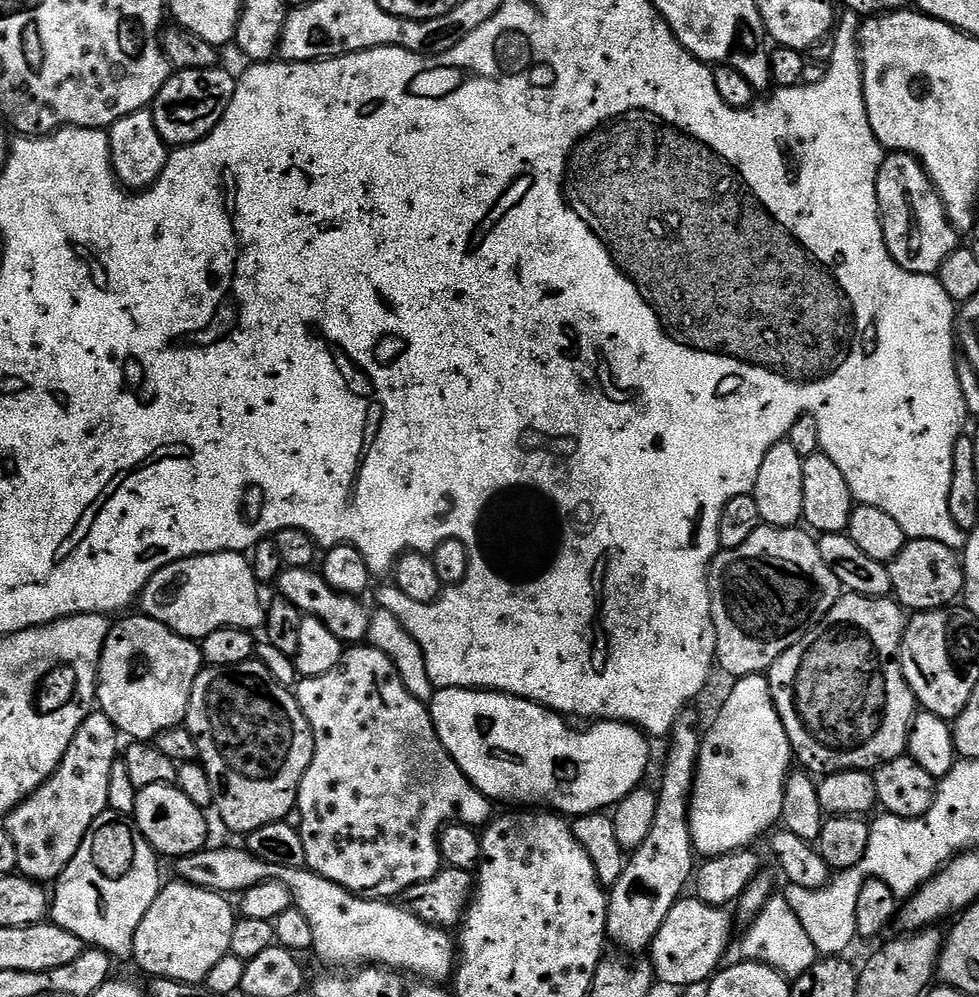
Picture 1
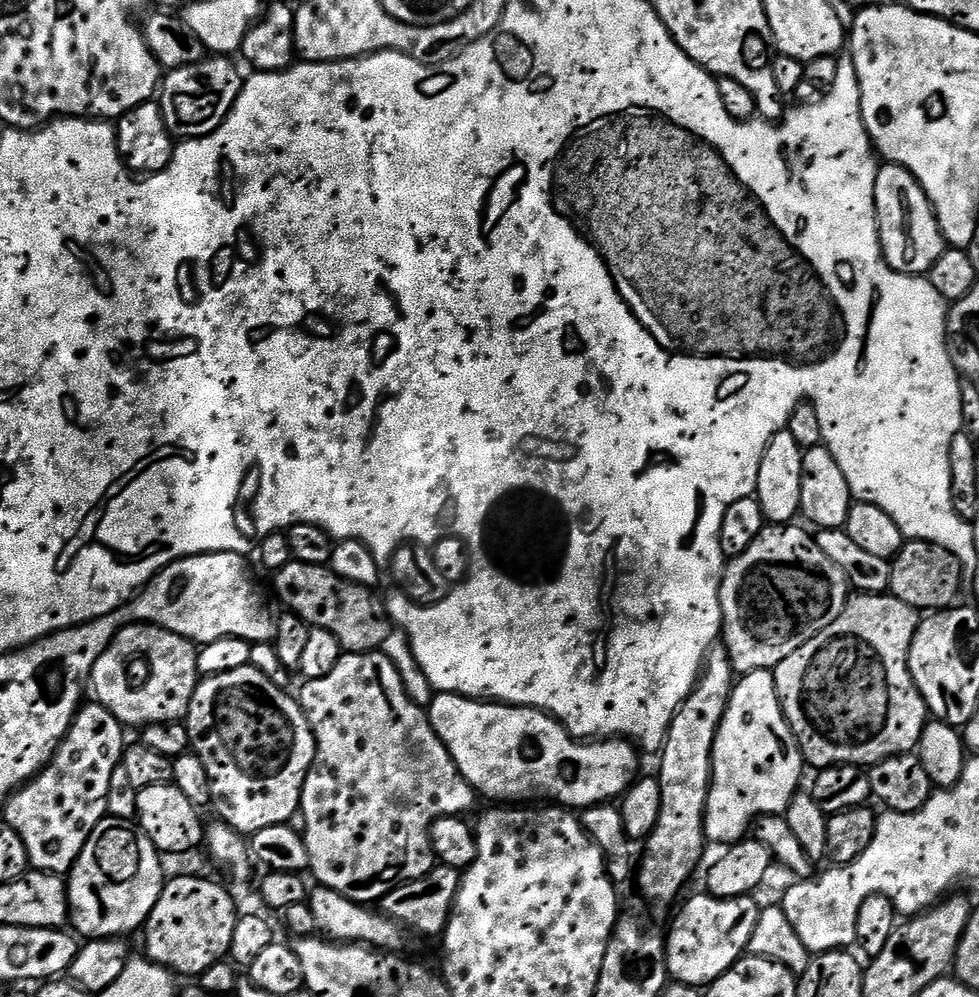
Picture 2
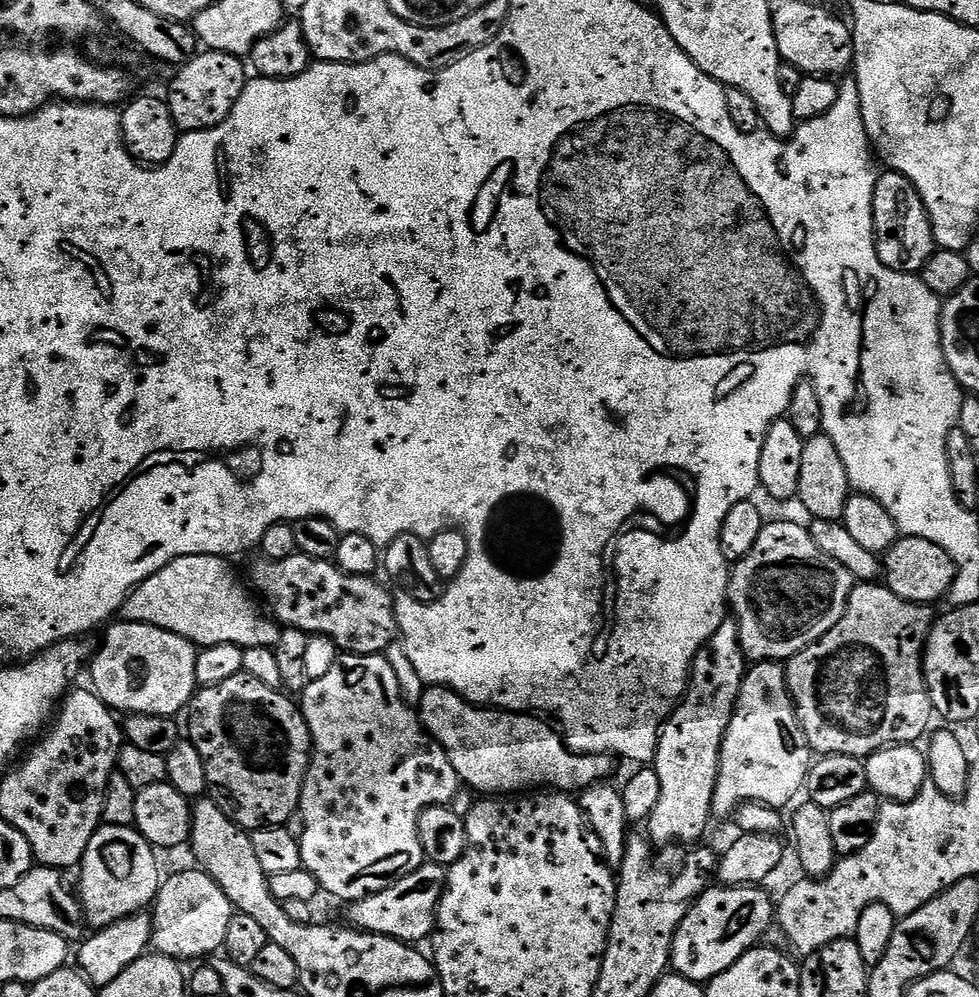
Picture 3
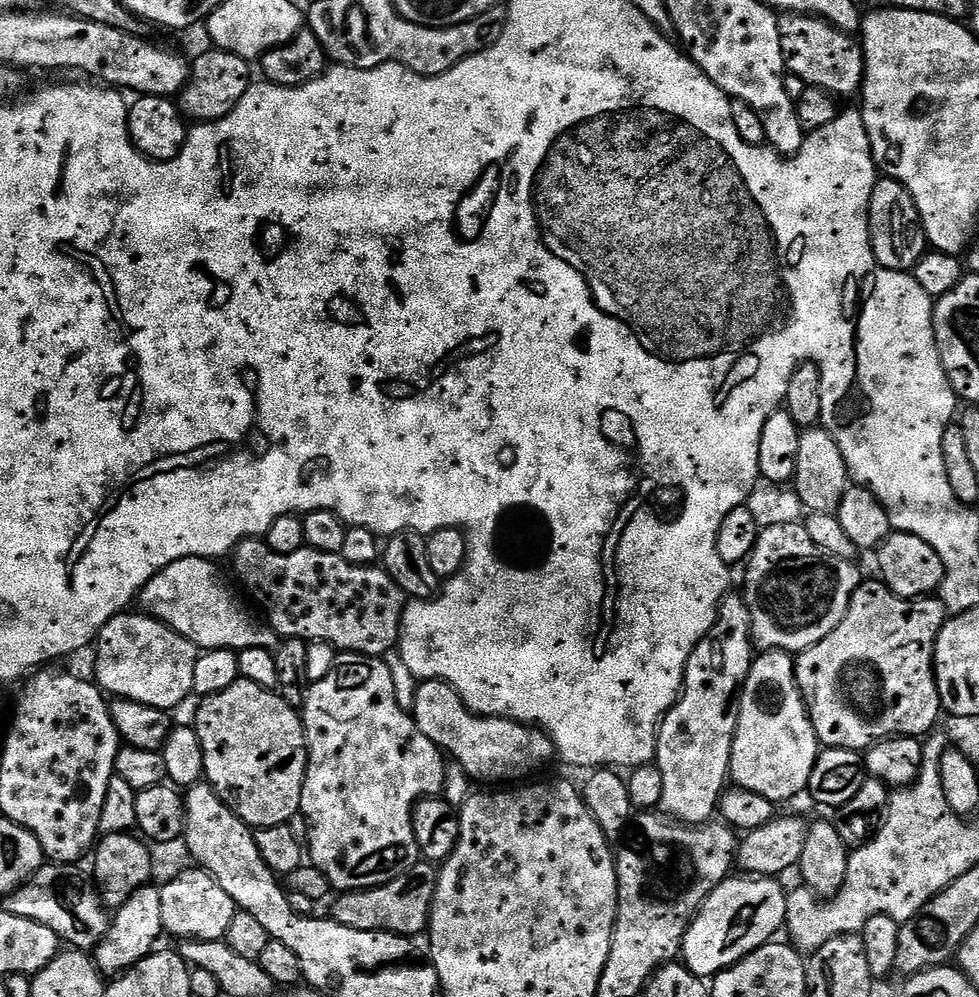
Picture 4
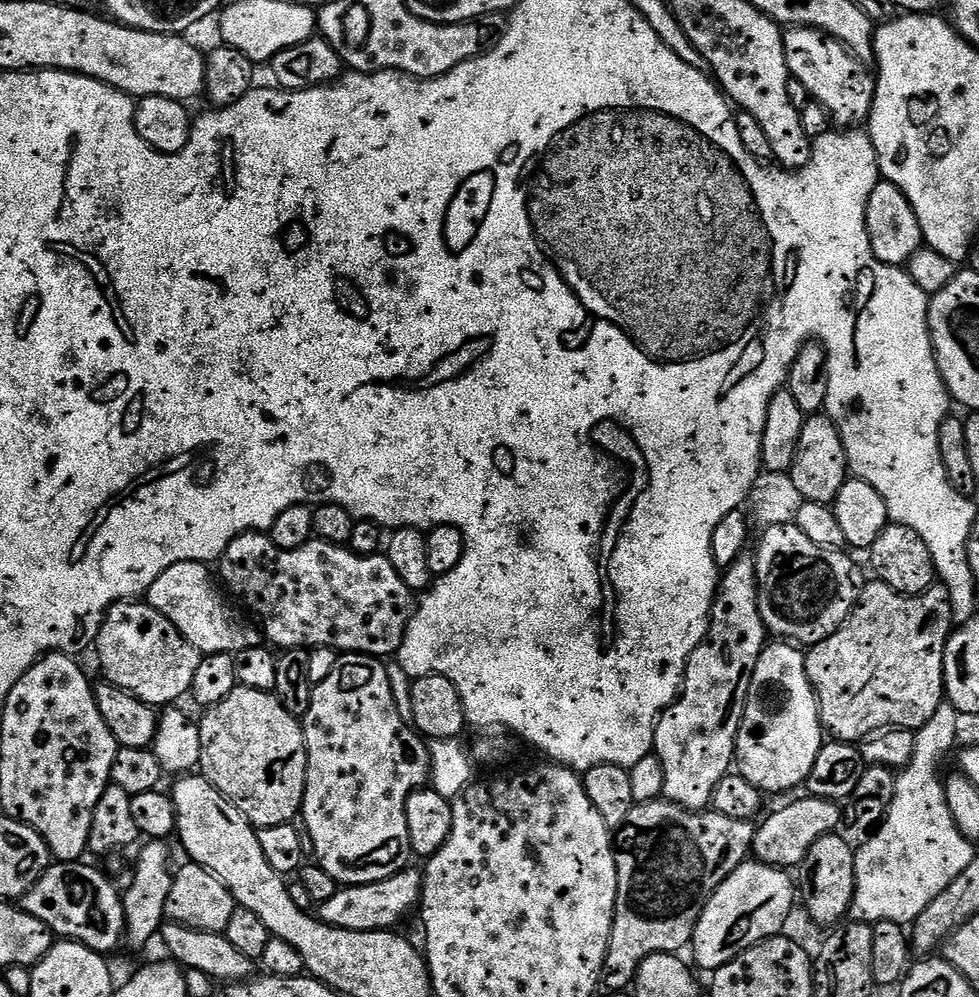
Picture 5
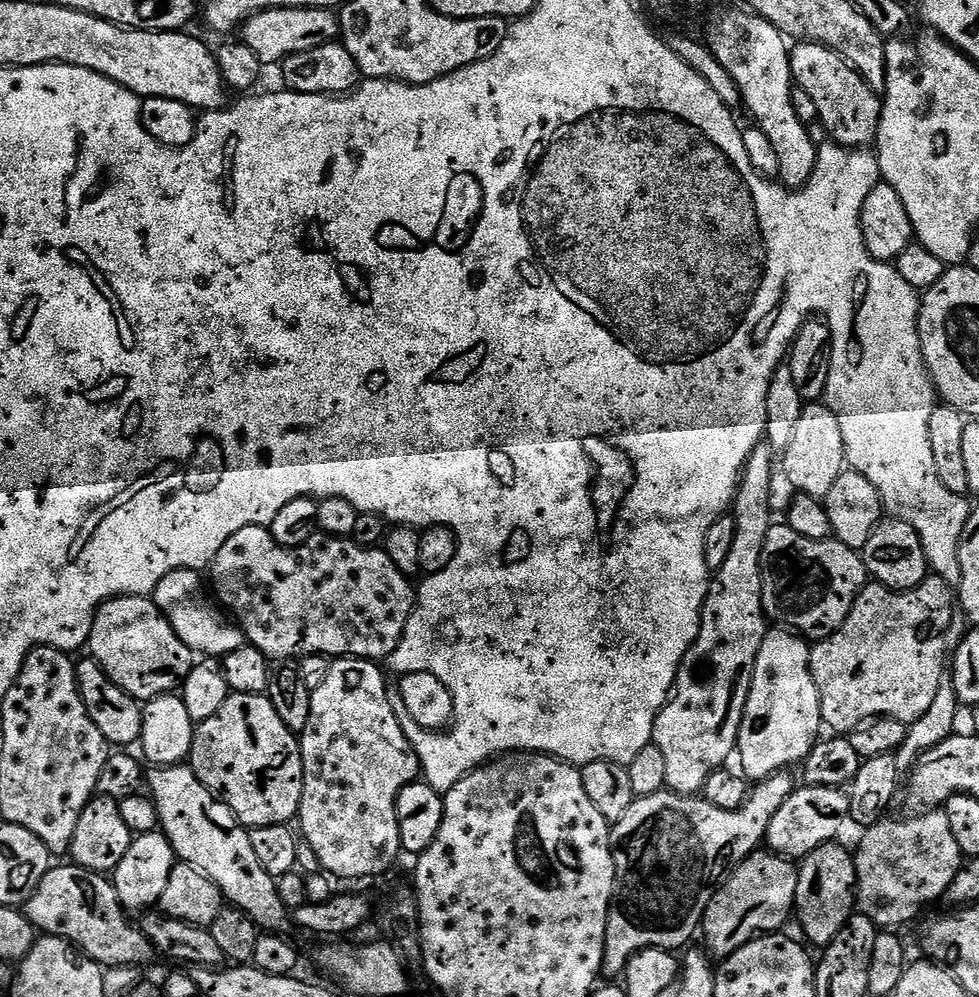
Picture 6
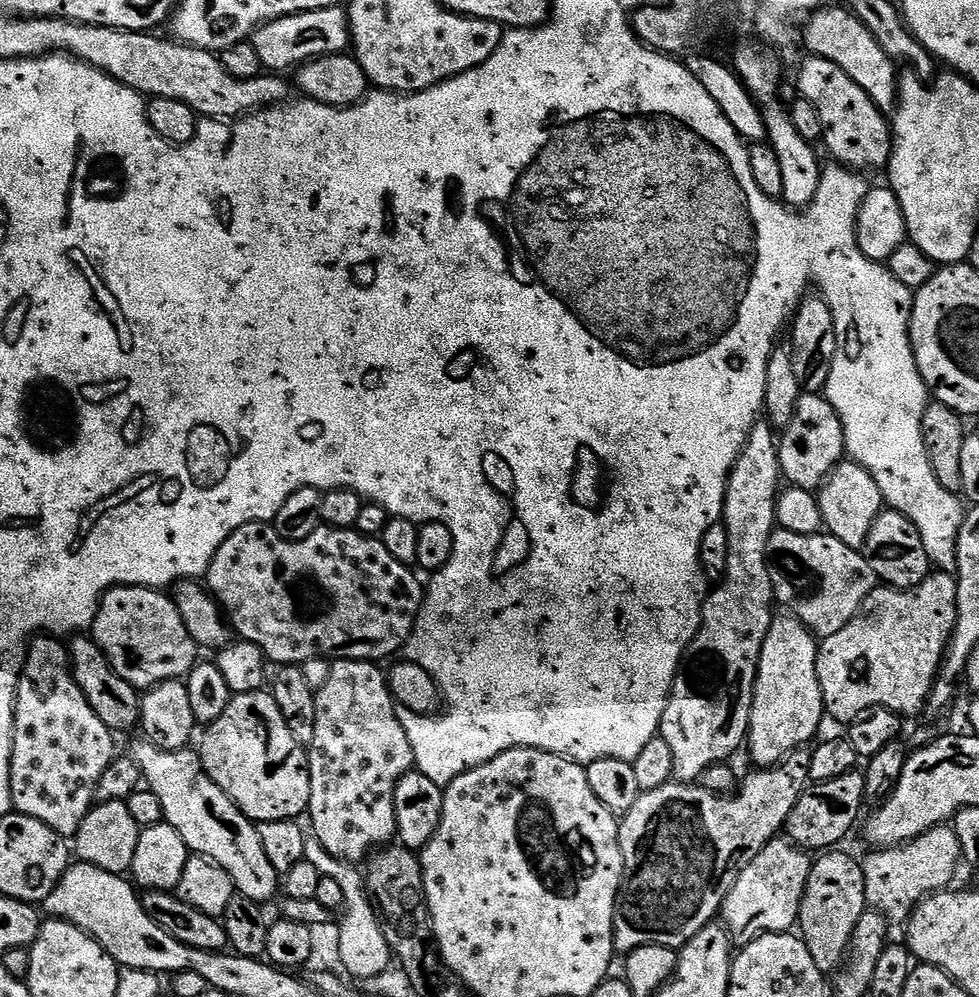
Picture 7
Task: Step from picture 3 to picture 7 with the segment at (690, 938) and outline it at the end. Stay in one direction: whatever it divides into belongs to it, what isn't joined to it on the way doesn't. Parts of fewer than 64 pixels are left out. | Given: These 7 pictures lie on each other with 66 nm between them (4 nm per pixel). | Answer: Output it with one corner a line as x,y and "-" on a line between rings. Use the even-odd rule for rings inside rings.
777,838
760,853
734,882
724,900
722,923
736,946
749,944
766,932
788,932
799,921
806,882
810,878
813,857
787,838

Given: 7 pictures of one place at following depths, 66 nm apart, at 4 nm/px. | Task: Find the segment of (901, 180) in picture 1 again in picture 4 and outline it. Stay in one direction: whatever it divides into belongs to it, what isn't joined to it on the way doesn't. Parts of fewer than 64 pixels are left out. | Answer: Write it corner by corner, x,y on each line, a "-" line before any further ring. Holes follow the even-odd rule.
877,179
870,194
868,233
872,239
876,261
883,268
895,272
911,273
926,251
926,237
918,214
918,206
911,194
897,180

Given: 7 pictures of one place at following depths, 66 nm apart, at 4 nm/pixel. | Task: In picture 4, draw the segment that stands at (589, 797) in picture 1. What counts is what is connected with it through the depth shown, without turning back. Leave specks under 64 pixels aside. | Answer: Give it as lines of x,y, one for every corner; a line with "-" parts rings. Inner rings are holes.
426,680
417,687
411,713
418,730
422,730
422,734
426,734
426,738
430,738
430,742
437,744
451,759
453,756
464,775
473,781
516,782
531,777
528,775
535,768
542,767
554,756
552,740
545,732
502,716
476,715
464,705
464,699
442,680

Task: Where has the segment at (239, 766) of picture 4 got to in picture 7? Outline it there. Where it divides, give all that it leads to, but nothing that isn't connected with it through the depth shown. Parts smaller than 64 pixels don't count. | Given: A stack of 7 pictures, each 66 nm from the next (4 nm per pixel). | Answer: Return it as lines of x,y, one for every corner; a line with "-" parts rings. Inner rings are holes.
261,690
233,695
232,701
222,710
213,724
207,725
199,737
200,761
206,774
253,822
265,824
275,820
296,820
308,811
310,802
310,770
306,748
294,740
282,711
271,691

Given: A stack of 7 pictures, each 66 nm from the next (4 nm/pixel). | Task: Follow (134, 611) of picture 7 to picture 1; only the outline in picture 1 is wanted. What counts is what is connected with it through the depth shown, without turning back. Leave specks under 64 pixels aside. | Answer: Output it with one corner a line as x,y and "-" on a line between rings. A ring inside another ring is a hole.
146,614
127,616
120,618
125,620
117,619
113,623
104,643
96,678
96,699
99,711
106,713
110,722
114,722
125,737
132,736
128,738
136,742
152,742
166,730
181,727
187,721
190,694
198,674
205,667
204,655
197,641
178,635
162,626
162,622

